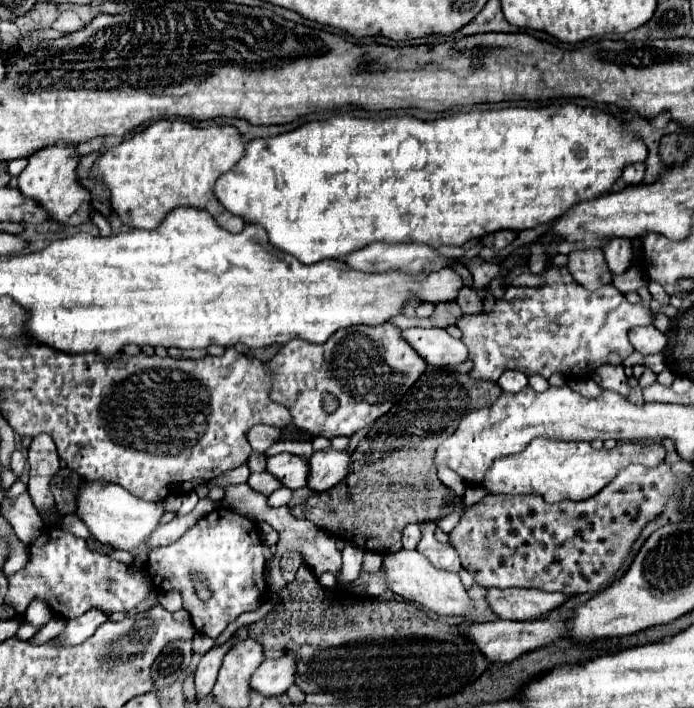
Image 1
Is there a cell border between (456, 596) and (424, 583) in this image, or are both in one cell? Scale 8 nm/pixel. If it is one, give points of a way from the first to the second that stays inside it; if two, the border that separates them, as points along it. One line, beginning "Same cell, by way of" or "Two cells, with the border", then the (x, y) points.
Same cell, by way of (440, 586)

